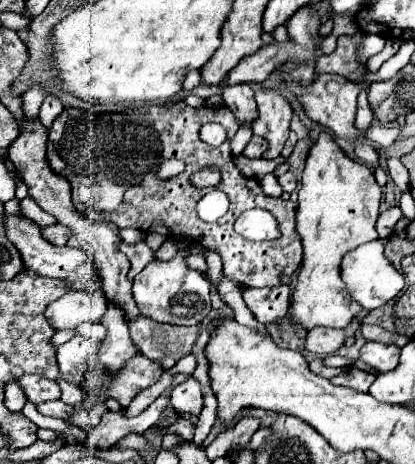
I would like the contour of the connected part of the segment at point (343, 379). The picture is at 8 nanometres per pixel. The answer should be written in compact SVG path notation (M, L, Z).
M352 367L350 371L332 377L330 383L342 385L342 387L350 387L350 389L356 389L356 391L368 391L370 385L374 383L374 379L376 379L374 375L368 375L368 373L360 371L360 369L356 369L356 367Z

